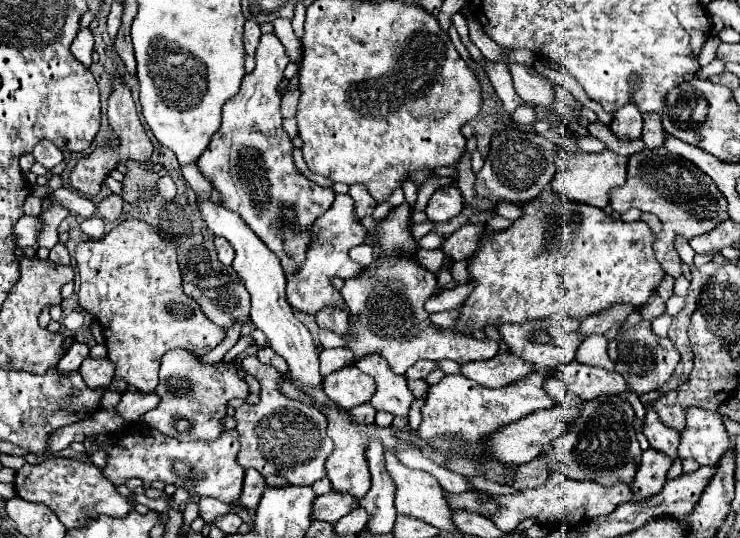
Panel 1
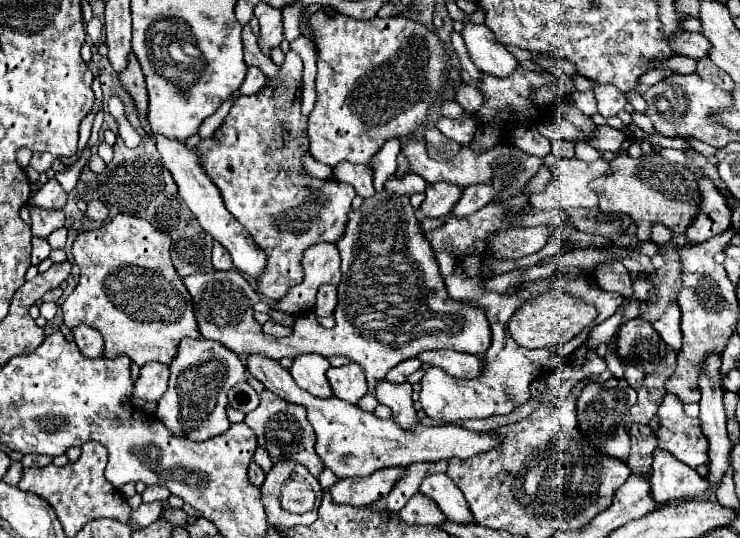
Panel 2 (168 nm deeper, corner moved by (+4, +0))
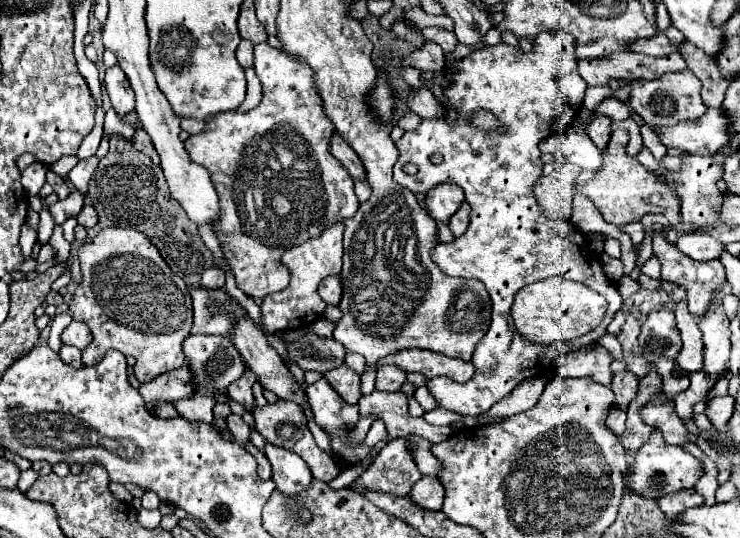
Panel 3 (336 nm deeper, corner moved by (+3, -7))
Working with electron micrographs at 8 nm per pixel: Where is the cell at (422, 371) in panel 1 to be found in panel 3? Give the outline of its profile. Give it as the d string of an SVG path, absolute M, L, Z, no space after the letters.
M395 366L377 368L377 380L375 380L375 388L377 390L397 392L403 382L405 382L405 370L395 368Z

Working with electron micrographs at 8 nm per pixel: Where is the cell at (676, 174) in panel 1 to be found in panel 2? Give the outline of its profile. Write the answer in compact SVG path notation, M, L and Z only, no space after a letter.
M618 153L610 163L610 173L590 181L590 187L600 197L600 209L606 213L628 213L638 225L638 239L650 241L650 229L654 223L666 225L674 233L686 233L696 213L700 213L700 191L696 175L684 165L670 163L660 153L646 153L638 159Z

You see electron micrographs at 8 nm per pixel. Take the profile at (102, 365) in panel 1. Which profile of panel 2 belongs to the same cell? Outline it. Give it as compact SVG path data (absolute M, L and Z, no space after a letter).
M78 325L72 329L74 333L74 341L80 347L80 353L86 359L96 359L96 357L104 357L104 341L102 335L88 325Z

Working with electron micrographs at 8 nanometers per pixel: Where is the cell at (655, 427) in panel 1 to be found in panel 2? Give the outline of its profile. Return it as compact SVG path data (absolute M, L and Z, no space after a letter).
M656 449L652 453L652 495L658 503L666 503L672 499L684 499L690 495L702 497L708 489L708 481L704 481L692 467L676 461L672 453L664 453Z

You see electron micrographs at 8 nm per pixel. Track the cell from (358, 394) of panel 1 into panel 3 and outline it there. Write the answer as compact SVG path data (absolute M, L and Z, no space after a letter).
M339 366L339 368L333 368L329 372L323 374L325 380L331 384L333 390L339 392L339 396L347 402L347 404L357 404L359 398L361 398L361 380L359 380L359 374L355 370L351 370L349 366Z

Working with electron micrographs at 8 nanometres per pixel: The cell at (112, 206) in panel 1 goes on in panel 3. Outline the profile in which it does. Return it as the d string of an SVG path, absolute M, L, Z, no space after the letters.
M83 206L83 210L77 214L77 222L85 228L93 228L97 224L97 214L91 206Z

